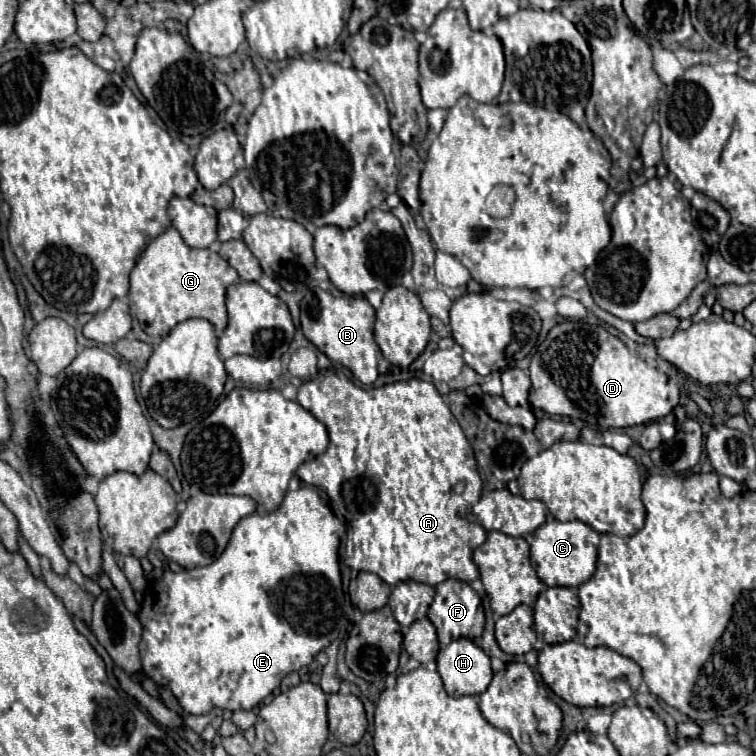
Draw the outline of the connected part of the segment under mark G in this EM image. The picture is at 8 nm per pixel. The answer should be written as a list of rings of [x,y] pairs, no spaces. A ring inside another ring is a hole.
[[[168,228],[148,244],[130,274],[130,310],[140,328],[154,338],[162,340],[176,324],[190,318],[204,318],[222,332],[228,324],[226,316],[226,288],[240,282],[238,272],[216,252],[196,250],[184,244],[176,228]]]

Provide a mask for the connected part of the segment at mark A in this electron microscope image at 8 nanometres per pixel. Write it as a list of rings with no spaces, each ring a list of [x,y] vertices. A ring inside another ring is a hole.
[[[324,370],[318,374],[318,378],[314,380],[308,380],[300,386],[298,390],[298,404],[304,406],[306,410],[310,410],[326,428],[328,428],[328,436],[330,436],[330,444],[328,444],[328,450],[320,456],[316,456],[314,460],[310,462],[304,462],[296,476],[306,482],[306,484],[312,484],[312,486],[320,486],[329,499],[334,502],[334,506],[344,506],[348,512],[354,514],[354,520],[352,520],[347,526],[347,544],[344,557],[344,563],[354,570],[366,570],[366,572],[374,572],[378,574],[386,584],[394,586],[396,582],[402,582],[402,580],[416,580],[416,582],[422,582],[422,584],[430,584],[430,586],[436,586],[448,578],[456,578],[456,580],[464,580],[464,582],[472,582],[480,576],[478,572],[478,566],[474,564],[472,560],[472,552],[486,542],[486,532],[480,524],[472,524],[466,514],[468,510],[472,508],[472,504],[476,504],[480,500],[480,494],[482,494],[482,480],[478,476],[478,470],[476,470],[476,458],[474,458],[474,452],[472,452],[472,446],[468,444],[460,424],[456,422],[456,418],[452,416],[450,408],[446,406],[446,402],[442,400],[442,396],[438,394],[436,386],[432,382],[424,382],[424,380],[418,380],[418,378],[412,378],[408,382],[396,382],[396,384],[390,384],[382,386],[382,388],[360,388],[356,386],[352,380],[348,380],[344,374],[336,374],[332,370]],[[462,484],[462,490],[458,490],[456,486]]]

